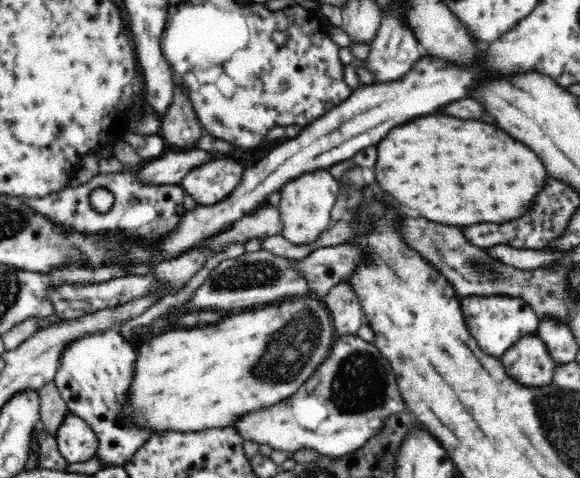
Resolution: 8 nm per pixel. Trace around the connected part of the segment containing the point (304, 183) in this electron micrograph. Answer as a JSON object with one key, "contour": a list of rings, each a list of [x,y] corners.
{"contour":[[[318,169],[314,172],[304,173],[289,183],[286,183],[280,189],[279,216],[284,226],[283,236],[292,243],[312,243],[326,227],[332,222],[330,219],[330,211],[338,199],[338,191],[340,190],[339,181],[334,179],[329,173],[329,169]]]}

